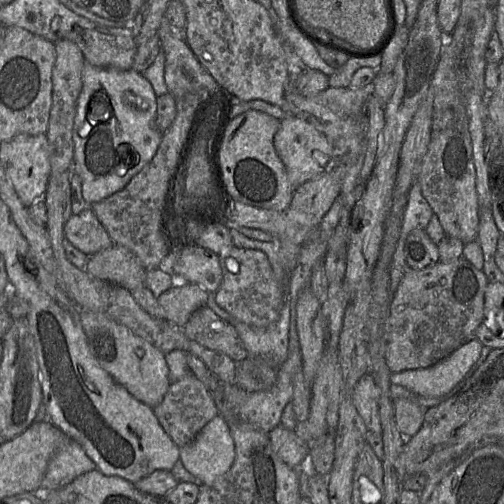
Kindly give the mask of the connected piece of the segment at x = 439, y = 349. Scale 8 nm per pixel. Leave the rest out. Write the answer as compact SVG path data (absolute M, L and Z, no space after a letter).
M460 256L450 262L438 261L424 269L408 268L396 293L383 328L383 349L386 364L392 373L430 367L463 344L476 338L476 329L485 320L484 296L489 283L482 269Z

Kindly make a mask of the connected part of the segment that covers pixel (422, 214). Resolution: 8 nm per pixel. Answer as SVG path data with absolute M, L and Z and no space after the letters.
M415 179L408 194L408 203L400 232L400 238L404 238L404 243L414 229L426 229L432 215L433 210L423 196L420 184Z

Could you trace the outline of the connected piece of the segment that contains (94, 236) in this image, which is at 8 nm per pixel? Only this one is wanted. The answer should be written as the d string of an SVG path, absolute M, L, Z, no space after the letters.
M88 207L78 215L72 215L64 227L65 238L79 251L89 257L114 245L109 234L97 219L93 210Z

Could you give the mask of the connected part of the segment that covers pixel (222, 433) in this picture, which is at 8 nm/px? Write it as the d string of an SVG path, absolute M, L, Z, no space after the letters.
M219 412L193 442L180 447L180 460L199 486L213 484L231 468L235 460L234 439Z

